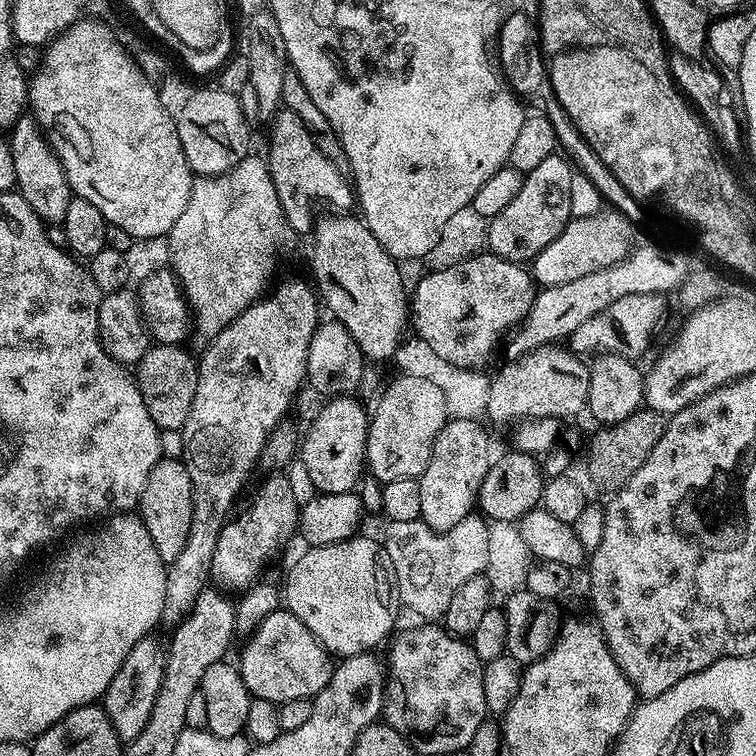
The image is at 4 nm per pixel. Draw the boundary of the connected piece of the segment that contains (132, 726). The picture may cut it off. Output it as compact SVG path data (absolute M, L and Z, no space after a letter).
M152 634L143 636L134 646L134 650L126 654L122 666L118 666L118 674L114 674L110 686L102 697L103 710L124 742L138 738L138 734L146 730L151 711L154 710L155 699L158 698L158 690L162 686L166 648L154 637Z

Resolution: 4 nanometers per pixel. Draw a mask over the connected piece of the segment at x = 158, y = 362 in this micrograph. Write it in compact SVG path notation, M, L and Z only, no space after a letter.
M153 343L134 368L142 402L146 402L146 410L150 410L150 418L154 418L157 428L165 433L172 432L175 428L176 431L183 429L186 418L190 418L190 410L194 406L200 365L197 357L192 357L186 349L187 347L178 344Z

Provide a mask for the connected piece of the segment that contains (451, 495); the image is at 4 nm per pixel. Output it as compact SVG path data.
M449 419L434 438L434 450L424 473L418 477L422 490L420 519L435 532L445 532L473 515L480 498L480 487L491 466L494 453L488 432L480 420Z

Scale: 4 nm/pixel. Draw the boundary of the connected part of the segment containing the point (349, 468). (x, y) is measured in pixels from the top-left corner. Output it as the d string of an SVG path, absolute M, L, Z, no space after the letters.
M337 396L312 420L308 433L298 444L298 458L306 466L317 493L342 494L351 492L359 484L366 468L368 451L369 413L352 396Z

